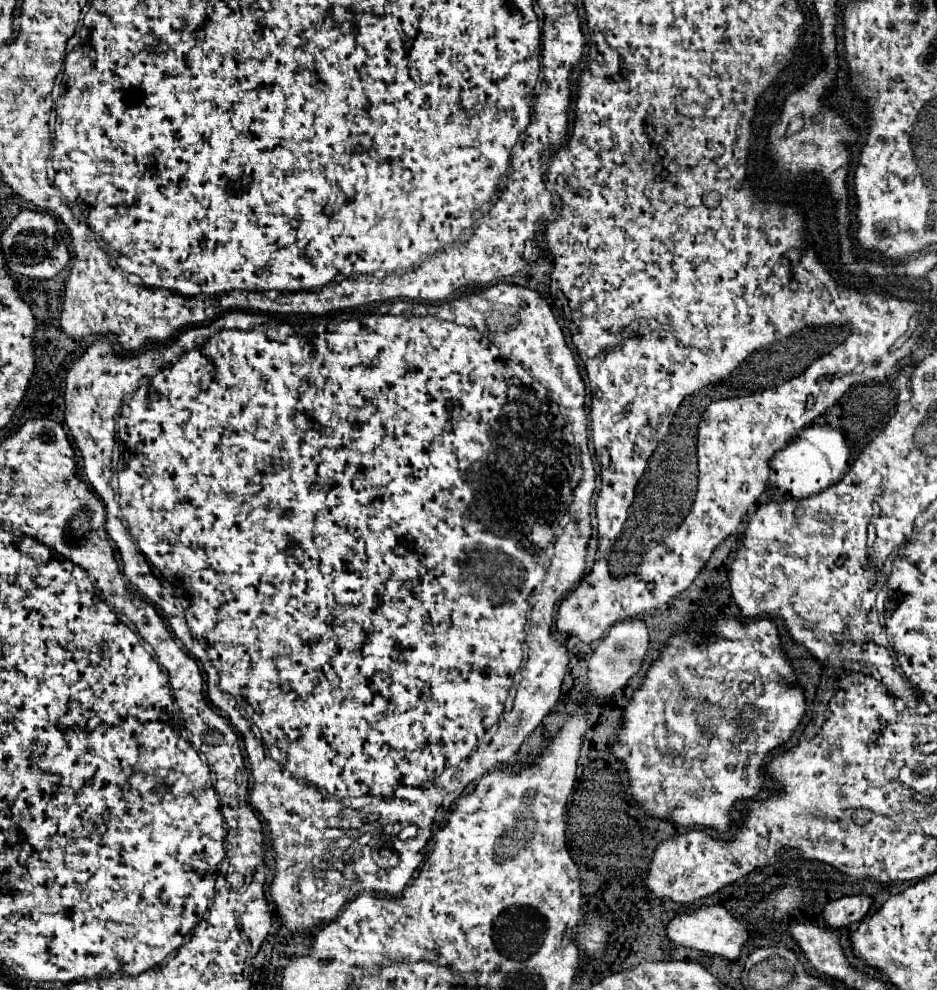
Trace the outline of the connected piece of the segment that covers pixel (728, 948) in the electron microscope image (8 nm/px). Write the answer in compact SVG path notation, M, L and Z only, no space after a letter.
M711 905L711 907L701 907L693 913L681 913L677 917L673 917L667 927L665 927L667 937L683 947L689 949L699 949L711 955L721 955L725 959L737 959L741 947L745 945L747 937L749 937L749 927L737 919L733 919L733 915L721 907L721 905Z

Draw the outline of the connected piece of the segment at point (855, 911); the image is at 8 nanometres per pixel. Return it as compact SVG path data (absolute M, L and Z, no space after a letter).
M847 895L827 903L823 909L823 919L827 921L829 927L843 929L851 923L861 921L871 909L871 903L873 899L869 895Z

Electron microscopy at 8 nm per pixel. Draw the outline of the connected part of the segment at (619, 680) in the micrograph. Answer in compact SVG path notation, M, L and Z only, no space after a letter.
M641 619L621 621L615 627L611 627L609 635L601 641L601 645L595 649L589 661L589 697L595 697L595 701L605 701L607 697L623 689L625 683L641 669L647 647L649 633Z

